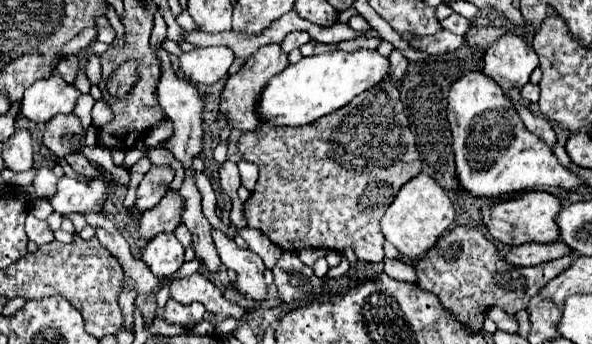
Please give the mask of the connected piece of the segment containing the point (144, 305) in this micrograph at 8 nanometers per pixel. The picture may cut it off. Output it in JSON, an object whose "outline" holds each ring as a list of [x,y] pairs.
{"outline":[[[137,296],[135,308],[141,310],[145,324],[151,324],[155,318],[155,296]]]}

